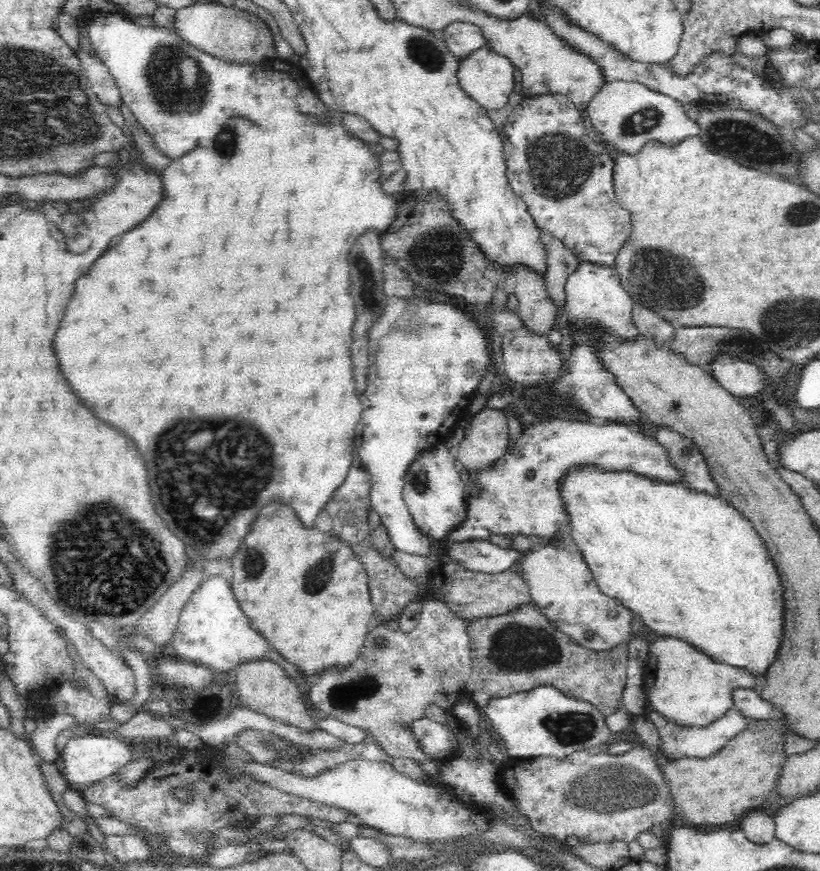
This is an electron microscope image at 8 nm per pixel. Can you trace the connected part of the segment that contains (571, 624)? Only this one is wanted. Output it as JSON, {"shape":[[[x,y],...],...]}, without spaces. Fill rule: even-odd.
{"shape":[[[556,542],[542,544],[523,554],[517,569],[530,591],[531,602],[558,630],[572,637],[580,646],[605,651],[627,644],[632,638],[632,611],[600,590],[580,551],[568,552]]]}

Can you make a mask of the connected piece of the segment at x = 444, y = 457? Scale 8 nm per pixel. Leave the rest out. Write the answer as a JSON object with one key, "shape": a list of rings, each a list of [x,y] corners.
{"shape":[[[440,443],[434,448],[421,452],[408,467],[403,499],[406,501],[414,524],[426,536],[432,538],[434,544],[439,544],[448,539],[452,529],[464,522],[469,501],[468,492],[469,489],[460,479],[457,457],[450,454],[444,443]]]}

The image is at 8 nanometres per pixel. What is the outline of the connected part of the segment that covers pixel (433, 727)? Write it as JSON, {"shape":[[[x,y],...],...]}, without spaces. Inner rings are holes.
{"shape":[[[452,716],[448,717],[446,726],[425,717],[413,723],[412,732],[428,757],[440,762],[461,756],[458,736],[467,729]]]}

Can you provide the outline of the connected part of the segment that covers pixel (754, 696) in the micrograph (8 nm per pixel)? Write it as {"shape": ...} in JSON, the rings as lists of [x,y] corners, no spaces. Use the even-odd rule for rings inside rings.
{"shape":[[[738,688],[732,698],[732,708],[739,711],[748,720],[773,719],[776,708],[762,699],[759,689]]]}

